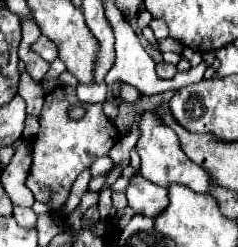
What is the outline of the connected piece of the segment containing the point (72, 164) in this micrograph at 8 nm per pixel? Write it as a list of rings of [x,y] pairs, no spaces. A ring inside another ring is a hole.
[[[56,87],[44,97],[44,107],[40,111],[40,131],[32,143],[32,169],[26,179],[28,189],[34,197],[50,207],[52,213],[58,213],[64,205],[72,183],[76,177],[100,155],[106,155],[118,139],[114,123],[104,115],[102,105],[82,105],[76,97],[74,87]],[[70,107],[84,107],[86,113],[80,119],[68,115]]]

